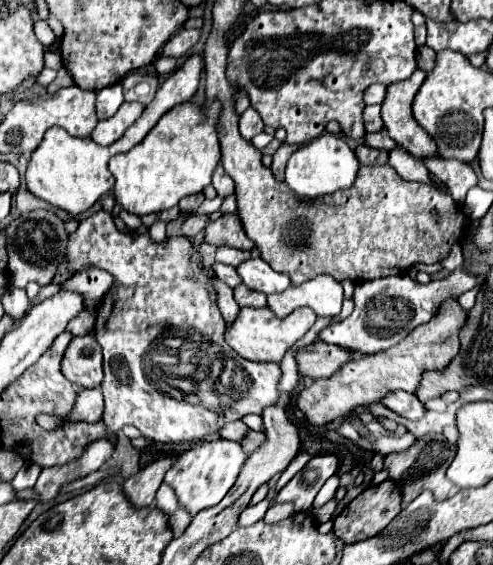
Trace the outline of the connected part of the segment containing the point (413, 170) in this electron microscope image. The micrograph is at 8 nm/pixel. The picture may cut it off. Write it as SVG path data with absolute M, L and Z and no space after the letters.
M395 148L395 150L389 152L389 166L397 174L401 174L405 180L433 184L433 180L429 178L429 170L425 168L425 164L421 160L413 158L409 152L405 152L405 148Z

